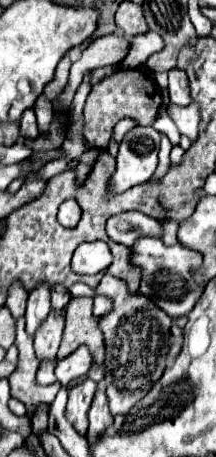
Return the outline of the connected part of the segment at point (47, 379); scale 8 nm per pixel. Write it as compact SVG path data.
M49 361L47 365L41 365L41 371L37 371L37 385L51 385L55 383L55 375L53 375L53 369L55 369L55 361Z

